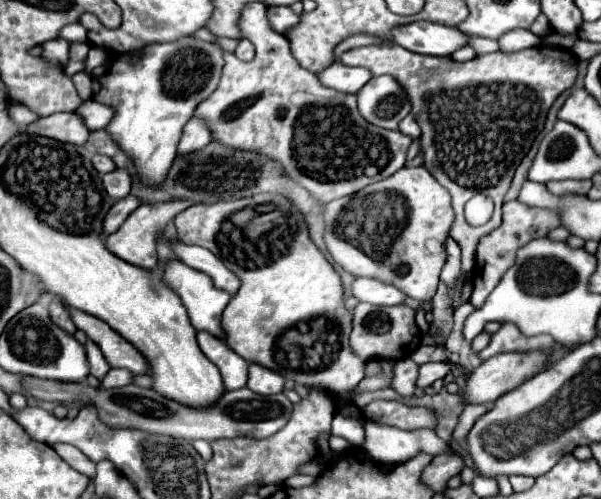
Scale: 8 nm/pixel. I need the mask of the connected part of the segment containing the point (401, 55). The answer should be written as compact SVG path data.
M379 44L379 46L361 46L347 50L345 54L339 56L343 64L353 64L353 66L363 66L367 68L373 76L389 74L393 76L401 88L405 88L405 94L409 96L411 102L411 114L421 126L421 150L425 156L425 168L433 174L435 180L439 180L451 194L451 204L455 210L455 220L449 236L459 244L461 248L461 270L467 274L473 270L475 264L475 250L481 240L481 236L493 232L489 230L491 226L471 226L463 218L463 206L469 198L475 196L475 192L485 194L493 198L495 202L495 214L501 218L501 204L503 196L507 194L513 174L519 166L519 162L525 158L529 152L533 140L537 134L543 130L545 118L553 102L561 92L571 88L577 80L577 60L571 54L571 50L565 48L551 48L551 46L535 46L527 48L521 52L513 54L485 54L477 56L469 62L455 62L447 56L421 56L415 52L409 52L397 44Z

